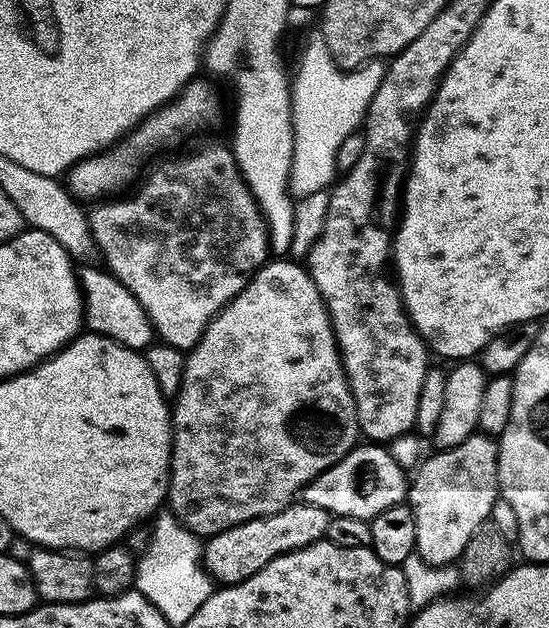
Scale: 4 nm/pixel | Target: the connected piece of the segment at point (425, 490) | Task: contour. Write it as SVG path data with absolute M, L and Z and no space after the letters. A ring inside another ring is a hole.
M474 434L459 442L459 446L434 451L434 456L426 455L417 465L407 484L407 503L415 514L415 554L423 558L423 562L431 566L457 564L463 550L467 550L467 542L471 542L473 535L488 521L491 506L495 506L499 498L497 446L494 437Z

